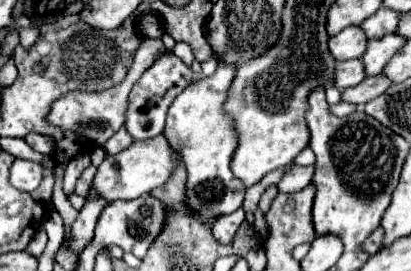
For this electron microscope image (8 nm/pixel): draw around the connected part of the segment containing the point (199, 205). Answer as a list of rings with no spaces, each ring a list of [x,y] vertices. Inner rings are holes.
[[[219,57],[217,71],[211,77],[191,83],[175,97],[163,131],[187,167],[187,201],[205,223],[217,215],[237,211],[245,195],[245,185],[241,185],[229,169],[233,149],[237,149],[237,133],[233,133],[233,121],[229,121],[229,115],[225,115],[225,97],[229,95],[229,83],[233,83],[235,73],[237,65]]]

